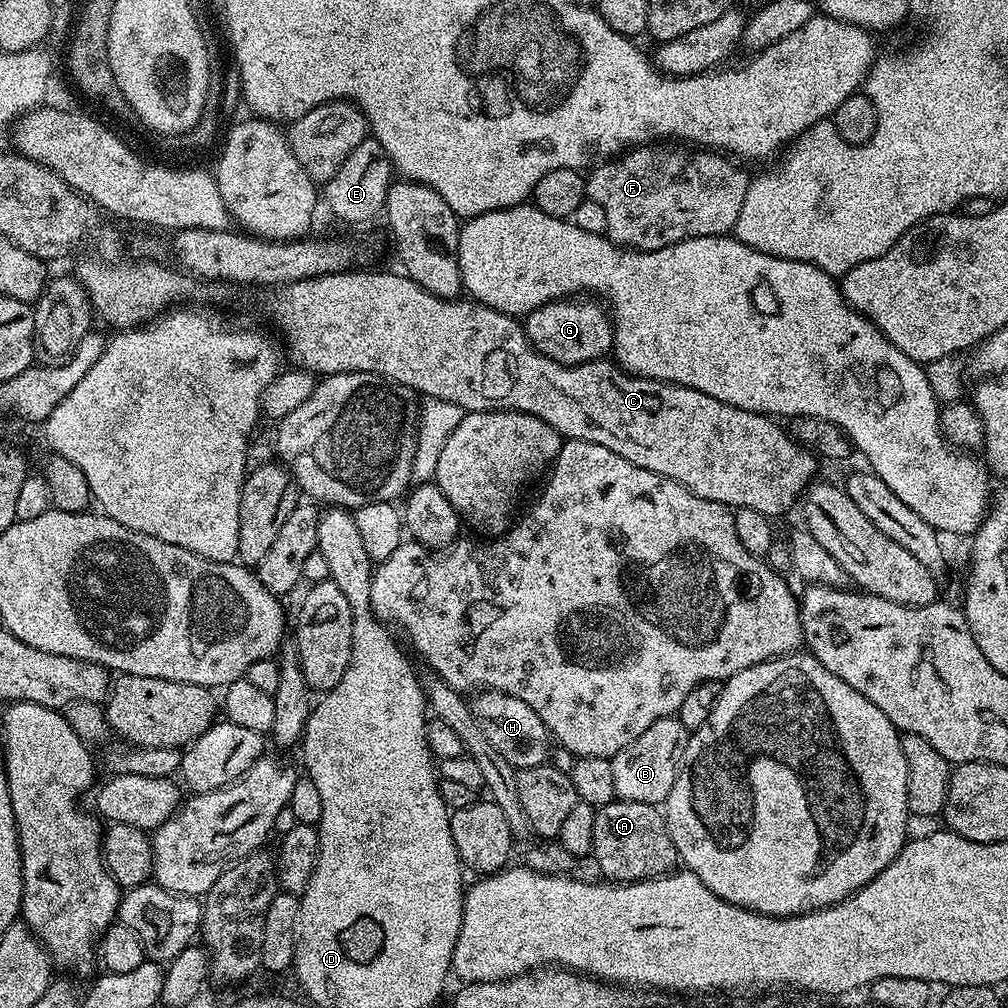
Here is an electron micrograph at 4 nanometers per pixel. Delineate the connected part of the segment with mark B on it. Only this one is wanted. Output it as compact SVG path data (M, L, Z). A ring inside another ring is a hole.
M679 715L667 716L658 718L650 730L638 734L630 746L618 750L618 754L611 757L617 797L630 802L663 805L680 773L680 761L684 759L689 735L690 730L682 726Z

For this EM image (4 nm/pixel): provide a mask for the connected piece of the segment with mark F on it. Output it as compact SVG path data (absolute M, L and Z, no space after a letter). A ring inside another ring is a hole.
M652 142L595 165L586 176L586 196L602 206L608 227L606 235L613 244L637 252L649 252L690 238L731 233L738 222L750 179L749 173L735 166L740 167L716 150L693 150L668 142Z

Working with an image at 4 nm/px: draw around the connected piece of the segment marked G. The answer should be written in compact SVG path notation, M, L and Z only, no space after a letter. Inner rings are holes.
M596 298L547 300L522 320L526 338L546 358L559 364L603 360L612 350L612 317Z

